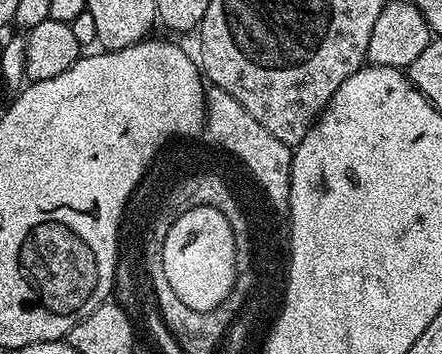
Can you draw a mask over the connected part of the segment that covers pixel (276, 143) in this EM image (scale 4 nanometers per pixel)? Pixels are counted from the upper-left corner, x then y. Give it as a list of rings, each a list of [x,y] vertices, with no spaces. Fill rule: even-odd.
[[[211,86],[211,132],[227,145],[227,148],[243,156],[243,160],[251,165],[252,172],[255,172],[258,180],[263,181],[263,185],[266,185],[265,190],[271,192],[271,197],[274,197],[278,205],[283,207],[290,205],[292,149],[285,142],[281,142],[281,138],[273,138],[273,134],[269,134],[269,130],[265,130],[265,126],[261,126],[261,122],[257,122],[257,118],[253,118],[253,114],[246,112],[228,92],[214,86]]]

